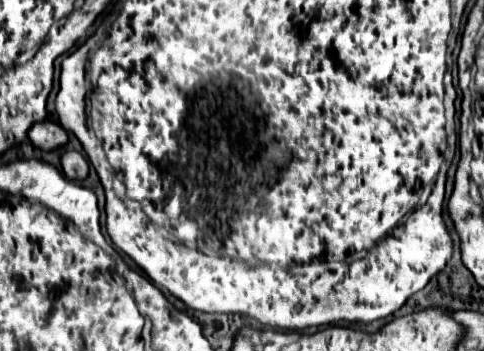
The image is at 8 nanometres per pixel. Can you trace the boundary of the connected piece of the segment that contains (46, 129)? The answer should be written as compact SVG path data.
M37 122L29 130L29 140L41 150L55 150L67 142L67 132L55 122Z

